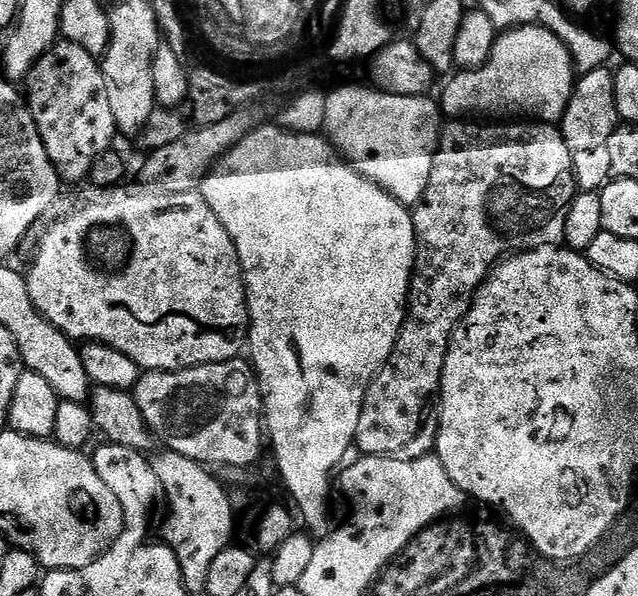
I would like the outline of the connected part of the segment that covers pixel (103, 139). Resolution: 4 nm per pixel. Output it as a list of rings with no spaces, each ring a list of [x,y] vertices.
[[[59,41],[51,46],[31,68],[24,79],[24,85],[26,85],[24,94],[28,99],[32,116],[36,120],[36,128],[44,140],[44,148],[56,168],[59,179],[63,183],[78,182],[81,178],[83,181],[89,175],[94,161],[115,145],[114,113],[112,104],[108,104],[110,87],[106,85],[106,77],[102,74],[99,59],[75,42]]]

